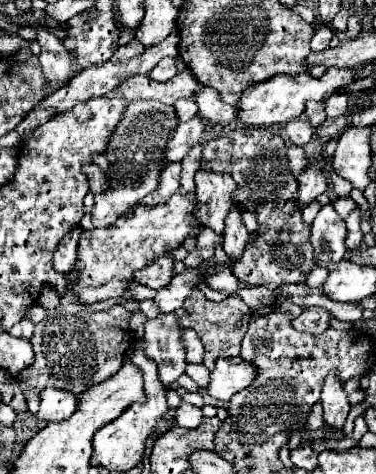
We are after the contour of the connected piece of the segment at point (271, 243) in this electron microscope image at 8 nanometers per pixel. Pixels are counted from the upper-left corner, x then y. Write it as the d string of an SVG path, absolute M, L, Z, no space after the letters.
M236 127L204 143L200 167L232 175L238 185L232 203L240 203L242 213L250 211L258 217L258 241L248 245L238 265L234 265L234 275L240 281L262 283L268 289L276 289L282 283L304 283L316 263L310 245L310 225L298 219L298 181L286 169L284 139L272 139L272 129Z

